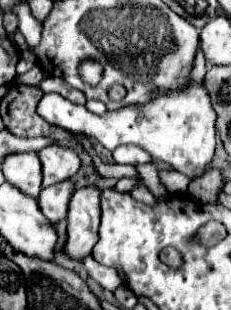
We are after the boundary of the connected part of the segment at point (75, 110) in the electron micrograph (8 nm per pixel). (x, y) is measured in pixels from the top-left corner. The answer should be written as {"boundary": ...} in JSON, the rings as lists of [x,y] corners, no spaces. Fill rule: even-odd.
{"boundary":[[[189,83],[181,89],[171,89],[165,95],[151,99],[145,105],[127,105],[105,115],[95,115],[83,105],[75,105],[57,93],[47,93],[39,101],[37,113],[51,125],[57,125],[73,135],[85,135],[113,151],[119,145],[131,143],[151,153],[155,161],[171,163],[171,167],[189,179],[201,175],[213,159],[215,151],[215,111],[203,83]]]}

